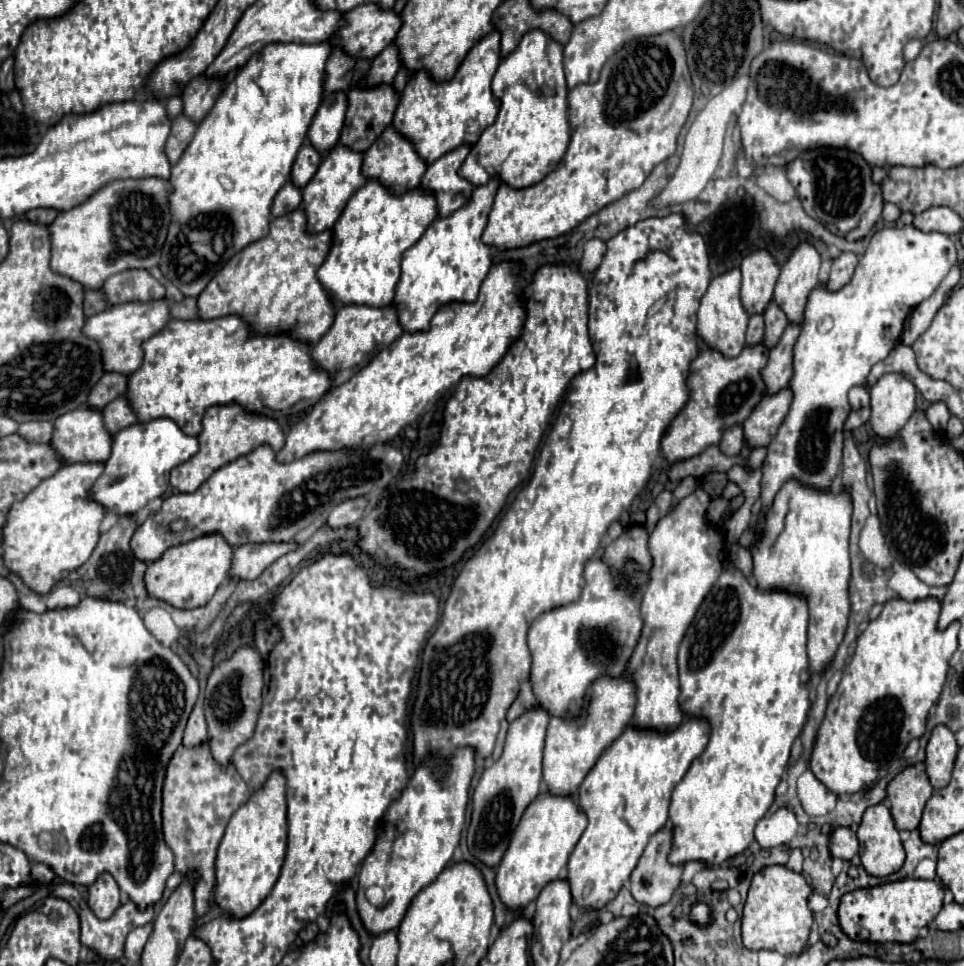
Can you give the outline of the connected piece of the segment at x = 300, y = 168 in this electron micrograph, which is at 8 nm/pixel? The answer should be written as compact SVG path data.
M304 143L304 147L300 147L300 155L296 155L296 163L292 165L290 181L302 189L314 177L318 165L320 165L320 153L310 143Z

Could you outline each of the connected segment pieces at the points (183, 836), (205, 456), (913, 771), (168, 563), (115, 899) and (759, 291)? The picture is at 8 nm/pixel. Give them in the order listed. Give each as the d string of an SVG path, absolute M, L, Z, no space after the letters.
M198 745L194 749L186 749L186 747L178 747L178 751L174 753L174 757L168 763L168 771L166 771L166 781L164 781L164 791L162 791L162 819L164 819L164 841L166 845L174 851L174 865L180 873L188 875L192 873L194 877L194 895L196 895L196 917L202 917L208 913L210 907L210 899L214 893L214 885L216 885L216 877L214 877L214 859L216 859L216 851L218 845L222 841L226 823L230 819L230 815L250 797L250 789L248 785L240 779L238 771L234 769L234 765L230 763L228 767L220 767L212 755L208 745Z
M240 405L210 407L202 417L202 433L198 435L198 439L200 451L186 463L174 467L170 473L170 485L180 493L194 493L216 469L252 453L260 445L270 445L274 451L280 451L284 447L284 431L278 425L278 421L248 413Z
M910 765L902 773L898 773L888 783L888 801L890 811L896 823L896 829L918 829L922 809L932 795L932 787L924 767Z
M202 535L184 545L170 547L160 559L152 561L146 571L148 595L160 599L172 607L188 609L202 607L212 599L218 585L228 577L234 547L230 547L220 535Z
M104 873L88 887L88 907L98 919L108 919L120 907L120 889L112 875Z
M768 249L750 251L742 259L742 305L744 309L754 313L764 313L766 305L774 295L774 285L780 273L780 265Z

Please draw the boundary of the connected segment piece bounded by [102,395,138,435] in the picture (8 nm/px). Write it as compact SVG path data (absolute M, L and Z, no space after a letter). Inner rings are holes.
M124 395L116 397L102 411L104 411L104 427L108 427L108 431L112 431L112 435L122 431L124 427L130 427L132 423L138 423L138 419L132 413L132 409L130 409L130 405L128 405Z

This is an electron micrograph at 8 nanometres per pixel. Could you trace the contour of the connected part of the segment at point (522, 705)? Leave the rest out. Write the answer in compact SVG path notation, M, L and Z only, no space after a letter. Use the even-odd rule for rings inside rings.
M522 681L522 683L520 683L518 697L516 697L516 701L510 705L506 719L508 719L508 721L514 721L516 717L520 717L524 711L532 709L534 705L536 705L536 697L534 697L534 693L532 693L532 685L530 685L530 681Z

